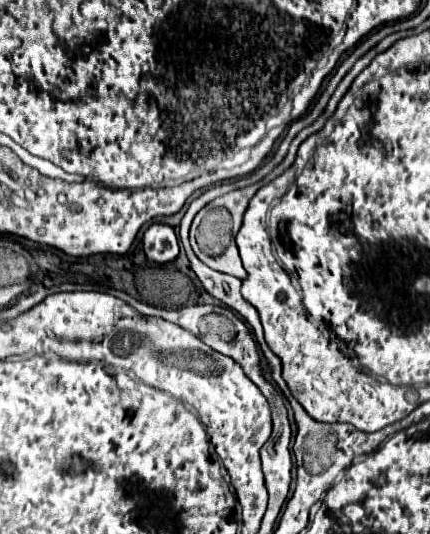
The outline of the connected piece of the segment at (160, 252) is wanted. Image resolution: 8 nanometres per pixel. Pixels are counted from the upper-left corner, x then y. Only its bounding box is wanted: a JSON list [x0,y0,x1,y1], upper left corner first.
[143,222,179,264]

